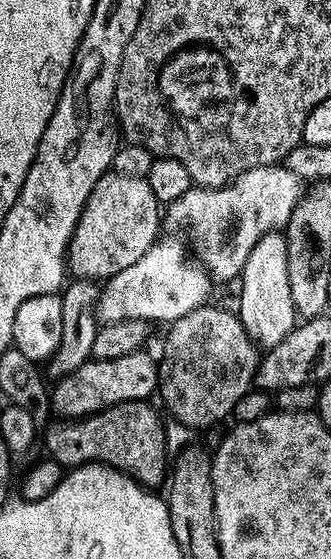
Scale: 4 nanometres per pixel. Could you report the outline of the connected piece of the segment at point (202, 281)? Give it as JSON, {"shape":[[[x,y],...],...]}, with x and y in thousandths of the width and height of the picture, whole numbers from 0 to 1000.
{"shape":[[[495,426],[465,433],[396,479],[372,479],[372,487],[335,494],[302,513],[287,542],[296,578],[432,572],[453,580],[514,580],[634,538],[628,488],[571,470],[571,454],[541,428]]]}

